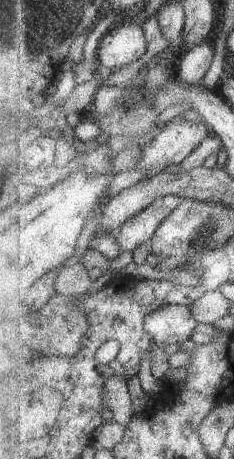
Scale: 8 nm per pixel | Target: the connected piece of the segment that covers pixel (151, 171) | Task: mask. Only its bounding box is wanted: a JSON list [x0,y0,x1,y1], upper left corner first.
[135,119,210,178]

